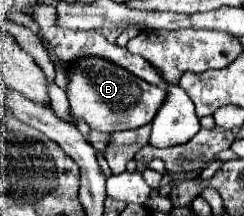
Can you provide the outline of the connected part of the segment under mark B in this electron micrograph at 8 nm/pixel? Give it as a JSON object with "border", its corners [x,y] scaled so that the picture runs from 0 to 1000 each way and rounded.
{"border":[[[336,269],[336,287],[303,287],[270,343],[270,444],[287,472],[287,528],[303,546],[344,556],[393,611],[500,611],[574,593],[623,565],[656,481],[672,472],[672,407],[615,398],[549,343],[500,324],[500,306],[467,306],[426,269]]]}

